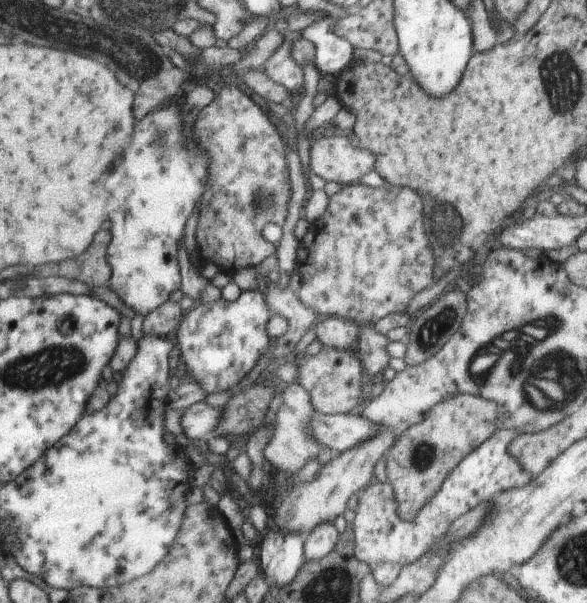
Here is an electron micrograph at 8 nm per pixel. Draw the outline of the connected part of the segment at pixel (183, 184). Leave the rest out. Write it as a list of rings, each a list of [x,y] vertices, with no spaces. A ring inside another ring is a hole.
[[[168,102],[161,110],[154,110],[140,120],[130,139],[130,149],[122,161],[116,163],[116,169],[106,183],[112,195],[112,201],[108,203],[108,217],[112,223],[112,243],[109,243],[106,254],[107,264],[111,267],[108,285],[124,305],[129,305],[144,317],[168,301],[171,291],[180,289],[180,269],[176,258],[178,241],[184,236],[184,225],[196,201],[205,192],[209,181],[208,167],[212,165],[208,151],[201,149],[201,141],[193,133],[192,143],[188,141],[188,147],[184,147],[180,133],[183,106],[172,104]]]

